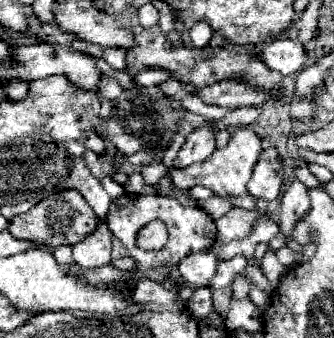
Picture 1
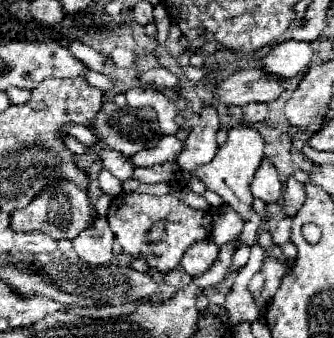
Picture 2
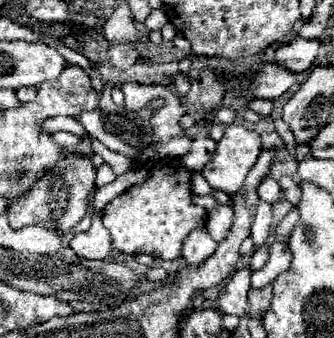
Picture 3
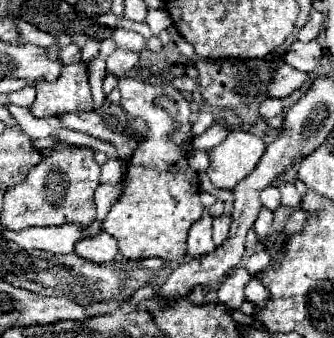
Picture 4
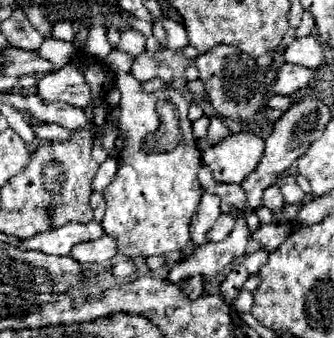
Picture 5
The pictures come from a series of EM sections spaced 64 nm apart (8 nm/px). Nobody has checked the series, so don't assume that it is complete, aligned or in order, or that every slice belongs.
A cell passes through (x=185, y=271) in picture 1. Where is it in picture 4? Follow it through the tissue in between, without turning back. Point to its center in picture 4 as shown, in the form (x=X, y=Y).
(x=200, y=240)

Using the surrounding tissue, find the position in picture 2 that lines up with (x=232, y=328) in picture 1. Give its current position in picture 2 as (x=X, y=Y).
(x=232, y=328)

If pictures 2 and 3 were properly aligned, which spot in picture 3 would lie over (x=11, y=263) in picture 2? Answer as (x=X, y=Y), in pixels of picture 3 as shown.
(x=9, y=266)

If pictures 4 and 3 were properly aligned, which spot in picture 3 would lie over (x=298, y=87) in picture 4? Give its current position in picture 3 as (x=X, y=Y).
(x=296, y=85)

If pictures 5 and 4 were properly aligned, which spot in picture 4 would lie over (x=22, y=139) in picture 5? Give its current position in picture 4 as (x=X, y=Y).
(x=22, y=144)

